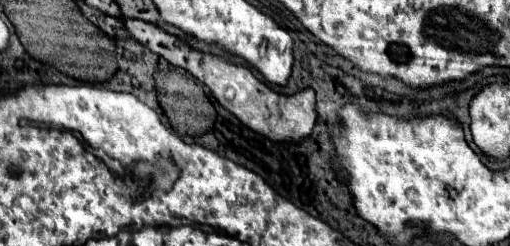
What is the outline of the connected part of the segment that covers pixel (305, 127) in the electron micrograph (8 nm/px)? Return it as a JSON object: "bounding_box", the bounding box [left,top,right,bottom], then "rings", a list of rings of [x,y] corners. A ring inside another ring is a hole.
{"bounding_box":[159,49,317,141],"rings":[[[163,49],[163,51],[173,51],[171,55],[159,55],[167,59],[171,65],[187,69],[195,79],[205,83],[211,93],[217,97],[217,101],[229,109],[241,123],[245,123],[249,129],[269,137],[271,141],[301,141],[307,137],[315,125],[317,111],[315,111],[315,93],[311,89],[305,89],[301,93],[295,93],[291,97],[275,93],[269,89],[265,83],[261,83],[249,67],[235,65],[231,61],[225,61],[223,57],[217,55],[207,55],[197,49]],[[233,89],[235,97],[227,99],[225,91]]]}

